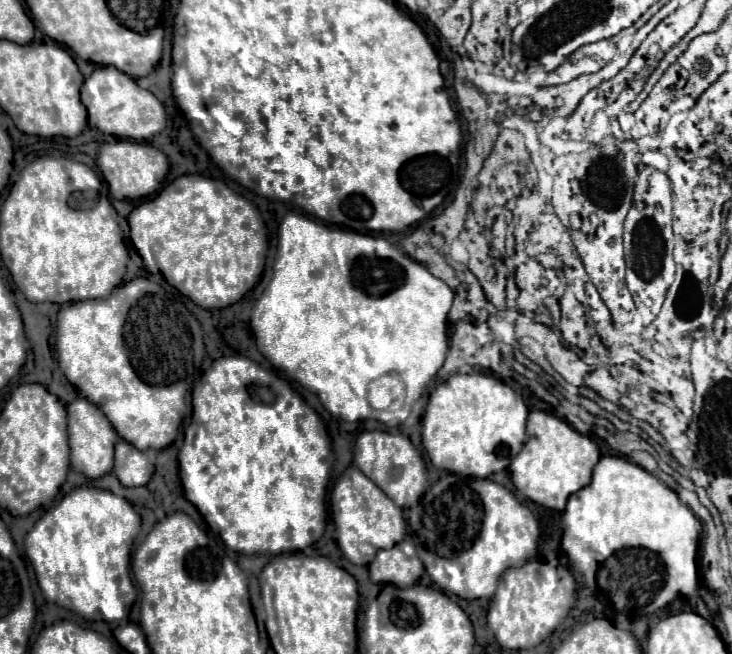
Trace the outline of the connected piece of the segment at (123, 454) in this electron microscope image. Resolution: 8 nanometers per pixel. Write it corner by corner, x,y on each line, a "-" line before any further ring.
119,440
115,444
115,474
123,486
143,486
153,474
153,464
141,450

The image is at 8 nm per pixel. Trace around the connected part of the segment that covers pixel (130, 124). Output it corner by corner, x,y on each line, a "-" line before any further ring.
113,66
93,70
81,86
81,102
89,112
89,126
99,128
105,134
131,140
149,140
165,128
165,108
149,92
137,86
137,82

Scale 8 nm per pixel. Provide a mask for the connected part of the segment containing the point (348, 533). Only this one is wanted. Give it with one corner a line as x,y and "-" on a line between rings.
353,466
343,472
331,492
331,512
337,530
337,544
351,564
369,564
375,558
377,550
393,548
405,536
407,524
403,510
395,502
391,502
383,494
383,490
379,490
367,476
363,476
361,470

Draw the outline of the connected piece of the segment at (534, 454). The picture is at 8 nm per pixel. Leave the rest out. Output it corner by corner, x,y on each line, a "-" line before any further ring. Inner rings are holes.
533,410
527,418
527,436
529,440
525,442
523,450
511,460
511,480
517,488
517,492
521,492
525,498
545,506
545,508
553,508
553,510
563,510
565,504
567,504
567,498
581,490
583,486
587,486
591,482
591,472
595,468
595,464
599,462
601,454
599,454
599,448
597,444
585,436
585,434
579,434
575,428
571,428
565,420
553,416
553,414
547,414
543,410

